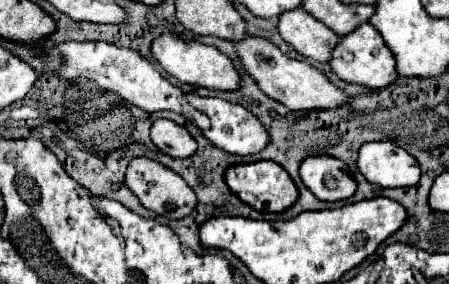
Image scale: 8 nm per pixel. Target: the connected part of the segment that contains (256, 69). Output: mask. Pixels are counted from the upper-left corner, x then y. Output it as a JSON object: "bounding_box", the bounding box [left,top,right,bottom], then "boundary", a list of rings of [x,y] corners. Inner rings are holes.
{"bounding_box":[233,35,347,111],"boundary":[[[247,35],[247,37],[243,37],[243,41],[235,41],[233,45],[235,45],[235,53],[237,53],[245,73],[257,81],[259,89],[267,97],[279,101],[287,109],[311,111],[311,109],[331,109],[331,107],[339,107],[339,105],[347,103],[347,95],[341,93],[335,85],[331,85],[321,71],[317,71],[315,67],[311,67],[305,61],[283,55],[279,51],[279,47],[273,45],[271,41],[267,41],[263,37]]]}

